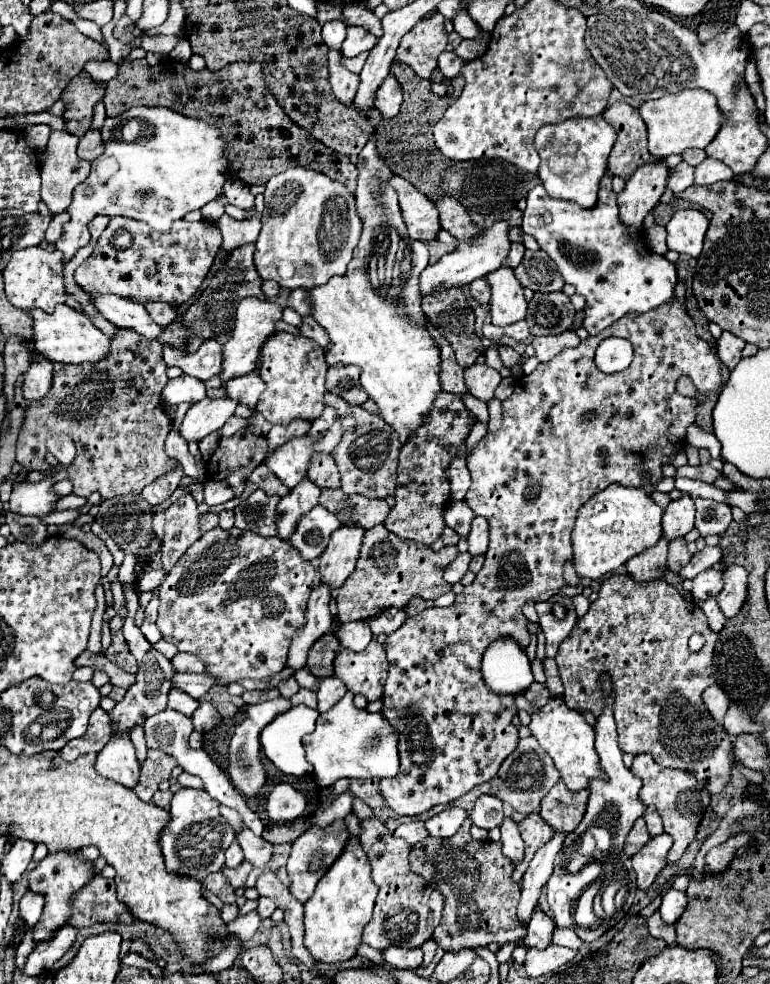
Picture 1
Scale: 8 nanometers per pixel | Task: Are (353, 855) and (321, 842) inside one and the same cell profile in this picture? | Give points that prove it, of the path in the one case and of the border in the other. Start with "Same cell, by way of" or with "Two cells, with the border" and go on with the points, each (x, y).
Two cells, with the border (304, 904), (314, 895), (317, 883), (321, 880), (321, 877), (327, 873), (330, 866), (343, 854), (352, 836)

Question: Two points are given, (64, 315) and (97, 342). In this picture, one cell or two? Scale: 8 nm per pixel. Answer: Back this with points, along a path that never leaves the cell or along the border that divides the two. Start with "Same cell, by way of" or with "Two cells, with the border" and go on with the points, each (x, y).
Same cell, by way of (76, 336)

